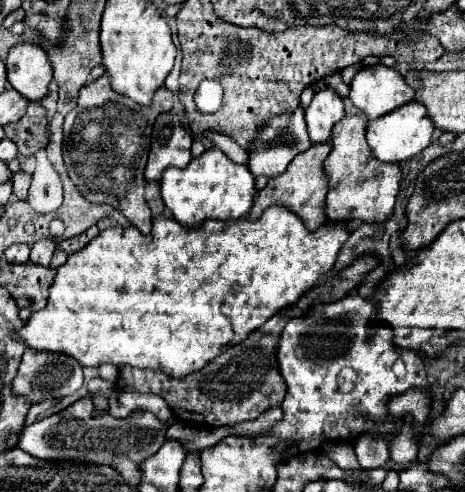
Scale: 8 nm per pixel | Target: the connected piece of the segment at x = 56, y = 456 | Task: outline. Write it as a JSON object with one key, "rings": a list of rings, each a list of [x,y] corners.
{"rings":[[[83,396],[65,410],[45,416],[23,428],[19,448],[33,454],[39,460],[79,460],[89,464],[111,466],[113,454],[125,454],[125,458],[141,464],[165,444],[169,422],[161,422],[153,412],[135,410],[127,418],[115,418],[111,412],[97,412],[93,398]]]}

